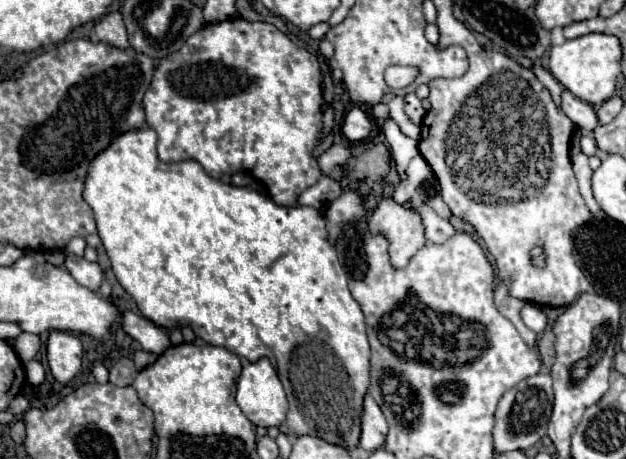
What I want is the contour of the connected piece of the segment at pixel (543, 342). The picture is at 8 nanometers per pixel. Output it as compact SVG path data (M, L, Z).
M546 330L540 338L538 338L538 350L540 350L540 356L542 356L542 364L546 368L550 368L554 364L554 336L550 330Z

